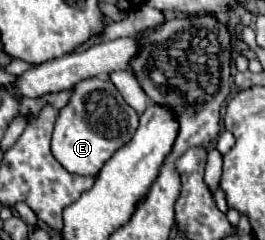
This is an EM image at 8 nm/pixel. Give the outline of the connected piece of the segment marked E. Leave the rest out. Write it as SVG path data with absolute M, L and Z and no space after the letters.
M87 78L75 84L71 102L59 112L51 152L67 172L95 178L103 164L131 140L137 126L139 114L123 100L111 80Z

